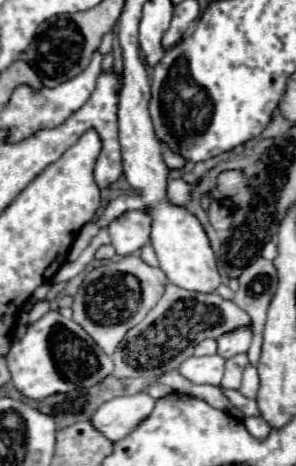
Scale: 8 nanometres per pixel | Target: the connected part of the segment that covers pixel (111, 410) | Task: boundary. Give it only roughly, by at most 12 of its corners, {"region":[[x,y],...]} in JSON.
{"region":[[144,392],[108,400],[90,422],[118,442],[152,412]]}

